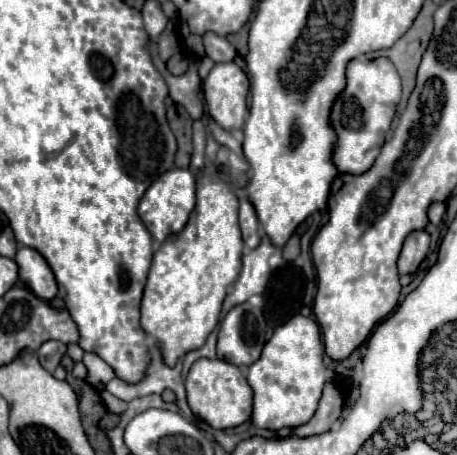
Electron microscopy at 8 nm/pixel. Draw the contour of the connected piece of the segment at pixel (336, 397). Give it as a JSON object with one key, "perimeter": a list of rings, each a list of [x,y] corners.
{"perimeter":[[[330,379],[328,385],[324,387],[324,395],[322,395],[320,405],[318,405],[314,417],[310,419],[310,423],[296,427],[292,431],[292,435],[294,437],[314,437],[314,435],[322,435],[322,433],[330,431],[334,421],[340,419],[344,403],[346,403],[346,397],[342,395],[340,387]]]}

